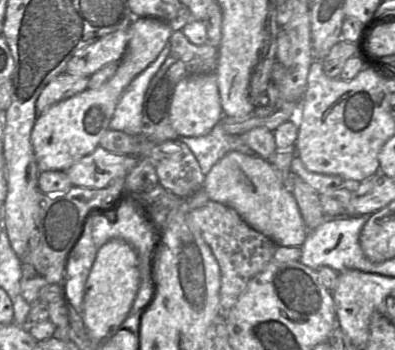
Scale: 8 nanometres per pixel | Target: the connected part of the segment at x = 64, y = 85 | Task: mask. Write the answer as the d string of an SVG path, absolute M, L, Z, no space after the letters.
M65 72L55 77L42 91L37 102L37 115L63 100L88 89L89 77L69 75Z

